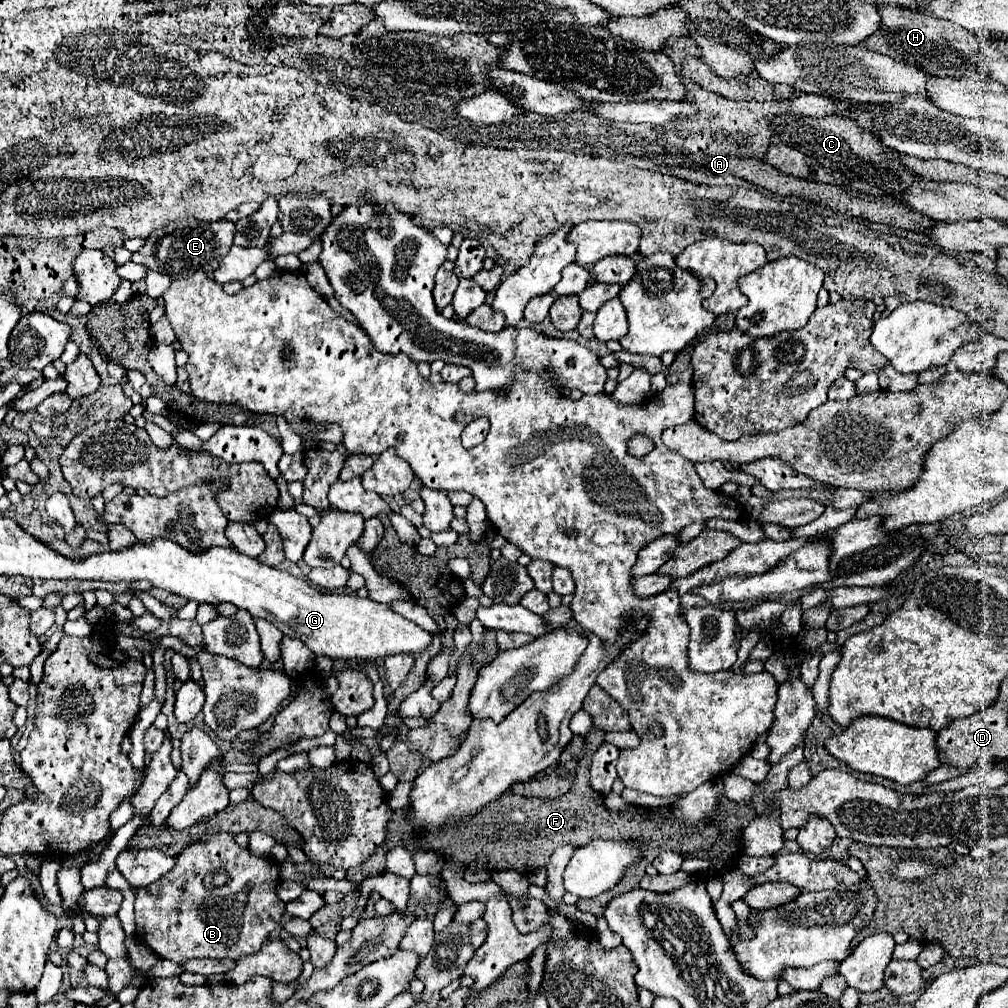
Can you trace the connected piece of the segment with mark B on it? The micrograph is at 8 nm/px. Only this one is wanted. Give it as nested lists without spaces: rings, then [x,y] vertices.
[[[213,833],[213,835],[203,835],[201,841],[197,841],[195,845],[187,845],[187,849],[183,849],[179,855],[177,855],[177,865],[167,873],[163,875],[161,879],[157,879],[155,883],[147,885],[147,887],[141,887],[137,889],[135,893],[135,935],[145,943],[149,945],[161,959],[169,959],[173,963],[183,963],[185,959],[191,959],[191,957],[217,957],[217,959],[237,959],[239,955],[249,955],[249,953],[257,953],[263,945],[263,941],[269,937],[269,933],[281,923],[281,917],[283,917],[283,909],[285,909],[285,903],[277,897],[277,885],[281,883],[281,871],[279,871],[279,863],[271,857],[257,857],[253,855],[247,847],[241,847],[235,843],[235,837],[231,833]]]

